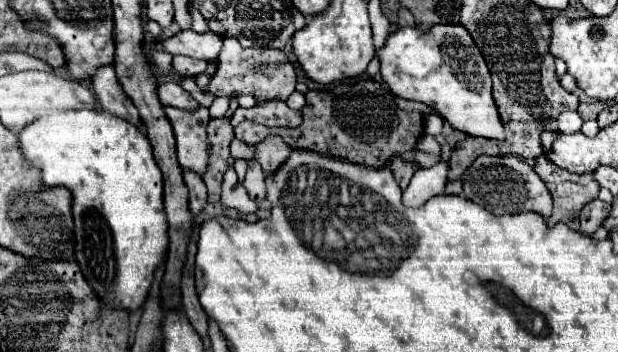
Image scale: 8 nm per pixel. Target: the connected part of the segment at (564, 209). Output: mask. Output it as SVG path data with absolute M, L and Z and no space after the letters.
M545 155L535 159L535 173L545 181L551 197L553 197L553 215L547 219L547 225L565 223L569 229L579 231L579 213L581 209L593 201L599 193L599 185L593 175L575 175L555 167Z

